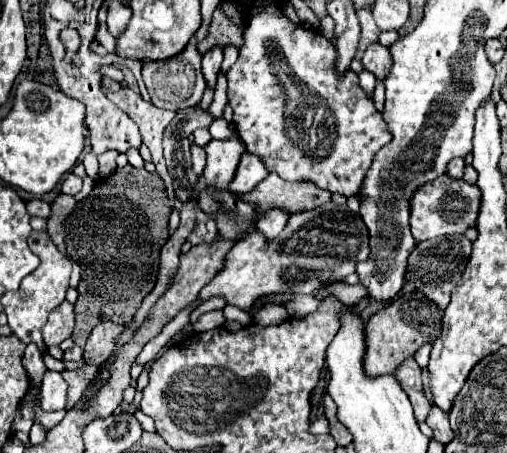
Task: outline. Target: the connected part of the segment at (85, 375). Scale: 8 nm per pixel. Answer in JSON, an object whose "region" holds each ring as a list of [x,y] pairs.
{"region":[[[85,364],[85,366],[79,368],[79,370],[65,370],[65,372],[63,372],[63,378],[65,378],[65,382],[69,384],[69,392],[67,392],[67,408],[65,408],[65,410],[71,410],[71,408],[81,400],[83,390],[91,384],[91,380],[95,378],[97,370],[99,370],[97,366]]]}

